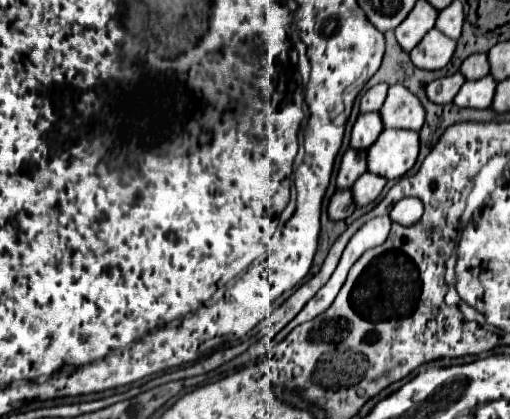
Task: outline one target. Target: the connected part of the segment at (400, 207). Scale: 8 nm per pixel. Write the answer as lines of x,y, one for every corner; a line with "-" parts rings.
403,198
393,208
391,214
395,214
401,224
409,226
409,224
413,224
413,222
417,222
421,218
421,214
423,214
423,202
419,198

